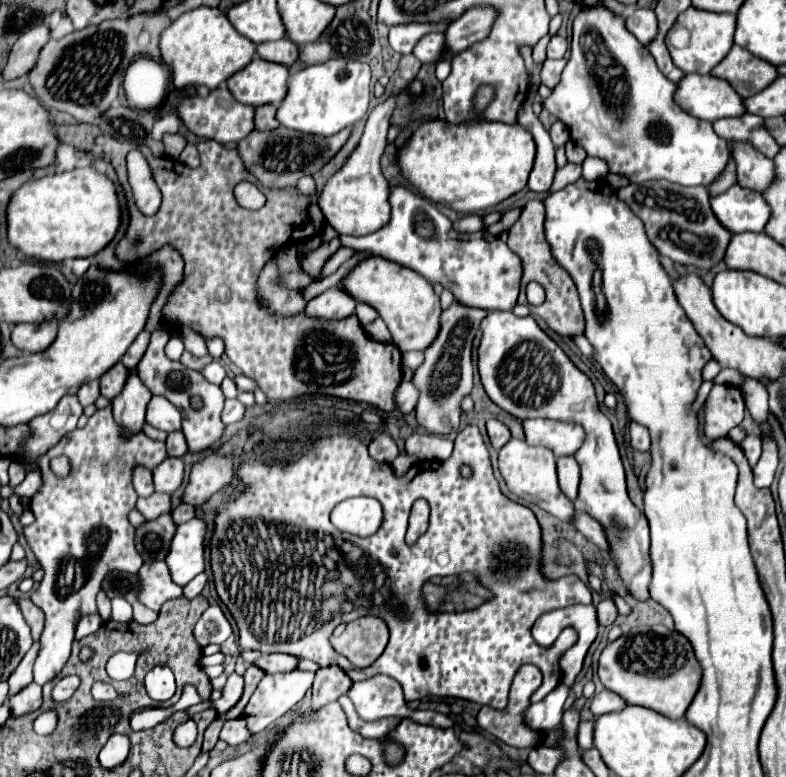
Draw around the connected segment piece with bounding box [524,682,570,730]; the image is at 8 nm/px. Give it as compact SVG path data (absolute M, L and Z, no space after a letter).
M560 682L560 686L550 692L542 702L532 704L524 714L526 724L530 724L530 728L534 730L558 730L569 690L569 687Z

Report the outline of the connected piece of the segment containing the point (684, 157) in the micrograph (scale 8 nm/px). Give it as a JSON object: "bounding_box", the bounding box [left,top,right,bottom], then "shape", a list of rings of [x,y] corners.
{"bounding_box":[528,8,730,186],"shape":[[[590,8],[590,10],[582,10],[576,20],[574,20],[574,36],[572,36],[572,56],[568,60],[568,66],[564,68],[564,74],[562,74],[562,82],[556,86],[556,90],[552,92],[550,98],[542,100],[540,96],[528,96],[530,102],[534,100],[540,100],[542,106],[546,110],[550,110],[558,120],[562,120],[568,130],[570,130],[570,136],[576,144],[580,144],[588,156],[596,156],[596,158],[602,158],[606,160],[608,164],[608,170],[612,174],[620,174],[620,176],[626,176],[632,184],[640,184],[640,182],[646,182],[646,180],[670,180],[670,182],[676,182],[676,184],[682,184],[682,186],[710,186],[718,176],[720,172],[726,168],[728,160],[730,160],[730,154],[728,154],[728,142],[722,140],[720,136],[716,136],[716,132],[712,130],[712,124],[706,122],[706,120],[698,120],[690,114],[686,114],[672,98],[676,90],[676,84],[666,80],[666,76],[662,76],[662,72],[658,70],[654,58],[650,56],[650,52],[646,50],[646,46],[642,46],[624,26],[624,16],[614,16],[610,10],[606,8]]]}

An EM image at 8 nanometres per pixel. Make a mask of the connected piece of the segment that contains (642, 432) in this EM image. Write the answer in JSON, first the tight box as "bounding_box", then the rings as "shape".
{"bounding_box":[630,422,650,452],"shape":[[[632,422],[630,424],[630,444],[638,452],[648,452],[650,450],[650,434],[646,428],[640,428],[640,424]]]}

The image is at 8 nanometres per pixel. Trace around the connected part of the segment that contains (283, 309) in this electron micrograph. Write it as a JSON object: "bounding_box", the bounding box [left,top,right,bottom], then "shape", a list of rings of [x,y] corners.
{"bounding_box":[258,262,308,316],"shape":[[[270,262],[260,272],[258,294],[264,300],[264,304],[268,304],[268,308],[280,316],[294,316],[302,312],[308,304],[308,300],[302,296],[302,290],[280,286],[280,268],[276,262]]]}

